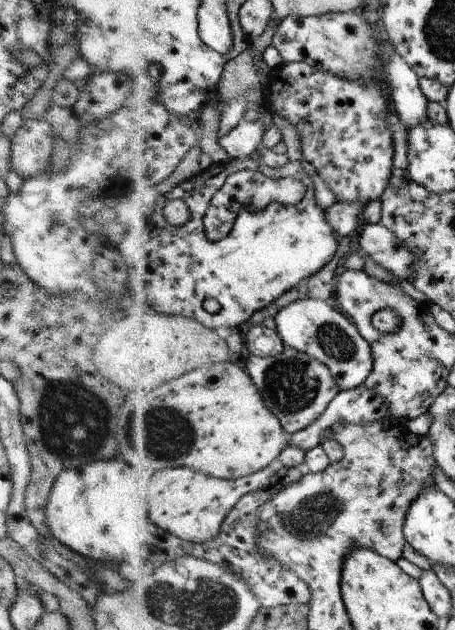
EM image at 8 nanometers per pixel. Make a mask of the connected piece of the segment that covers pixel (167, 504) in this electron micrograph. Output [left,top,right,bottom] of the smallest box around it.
[150,466,278,543]

